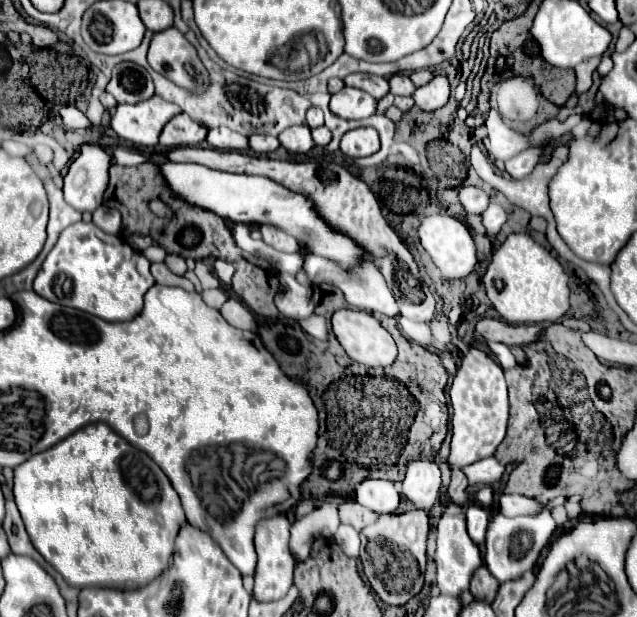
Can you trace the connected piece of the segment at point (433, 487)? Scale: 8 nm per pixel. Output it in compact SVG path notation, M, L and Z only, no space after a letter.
M415 460L409 464L403 480L403 494L417 508L431 510L439 498L439 488L441 488L441 472L435 462Z

